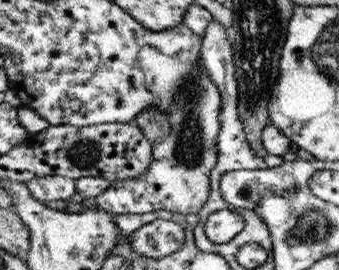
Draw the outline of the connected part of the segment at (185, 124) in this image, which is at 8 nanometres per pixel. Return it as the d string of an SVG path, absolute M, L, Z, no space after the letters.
M200 64L197 69L191 73L187 88L183 90L183 95L179 97L179 101L175 101L175 105L171 107L171 113L168 115L170 123L169 135L163 139L157 139L153 142L153 159L149 169L143 173L141 177L133 177L129 179L119 179L113 181L112 185L105 192L97 197L97 206L109 214L145 214L155 210L168 210L177 214L193 214L205 206L209 199L209 184L211 170L217 164L217 135L221 130L221 91L215 85L209 72Z

